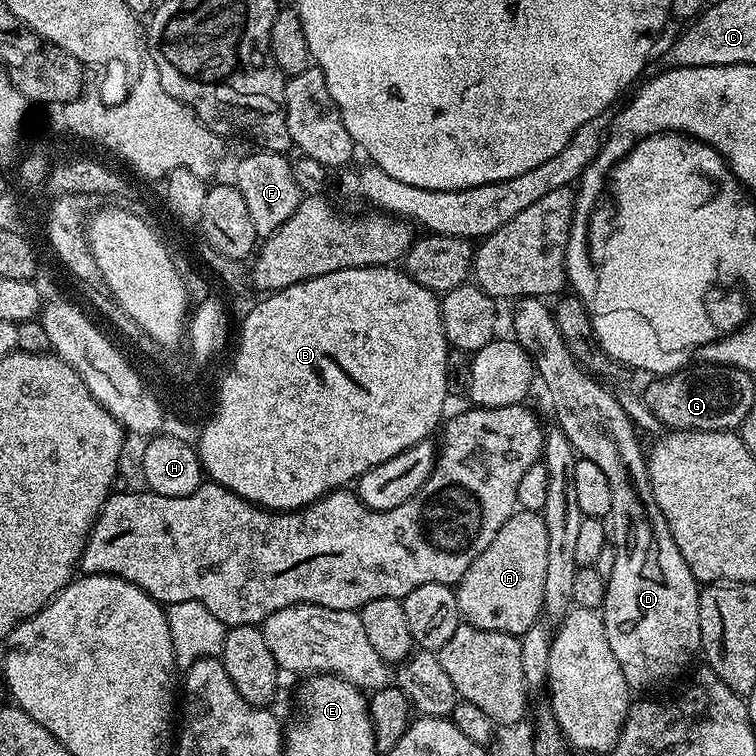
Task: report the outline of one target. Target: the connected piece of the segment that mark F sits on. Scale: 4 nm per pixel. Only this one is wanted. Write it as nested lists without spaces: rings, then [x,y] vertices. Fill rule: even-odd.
[[[252,151],[256,152],[237,162],[234,183],[242,198],[246,198],[246,210],[250,210],[250,219],[254,222],[257,237],[267,238],[276,233],[278,226],[282,226],[282,222],[286,222],[294,210],[298,210],[302,191],[296,181],[296,172],[285,153]]]

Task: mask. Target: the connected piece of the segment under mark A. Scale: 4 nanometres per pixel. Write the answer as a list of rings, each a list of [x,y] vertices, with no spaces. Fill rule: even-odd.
[[[517,510],[498,530],[494,542],[470,562],[466,574],[462,574],[459,584],[455,585],[456,601],[463,613],[463,623],[478,630],[494,630],[511,636],[523,636],[530,626],[541,619],[544,610],[544,591],[546,590],[546,522],[539,512]]]

